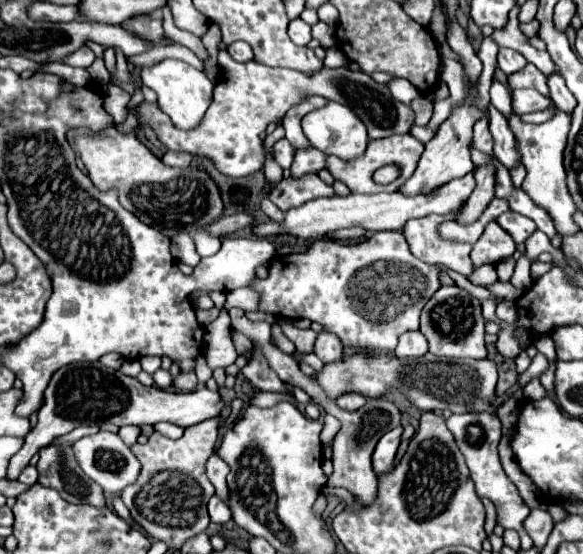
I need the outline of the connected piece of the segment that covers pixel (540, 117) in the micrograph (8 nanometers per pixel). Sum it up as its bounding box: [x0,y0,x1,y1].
[520,105,554,124]

